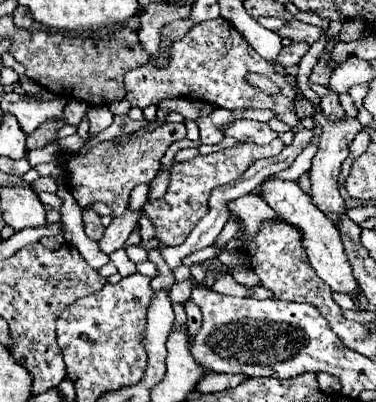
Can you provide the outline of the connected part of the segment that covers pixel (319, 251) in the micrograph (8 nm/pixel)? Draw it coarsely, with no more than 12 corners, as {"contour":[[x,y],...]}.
{"contour":[[266,182],[260,194],[296,224],[316,274],[352,296],[352,274],[334,224],[296,182]]}

